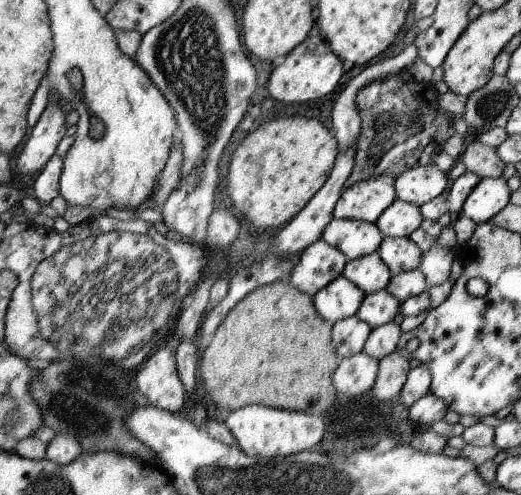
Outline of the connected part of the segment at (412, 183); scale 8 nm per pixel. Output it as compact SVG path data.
M432 162L405 170L395 179L397 199L420 207L444 194L449 187L448 174Z

